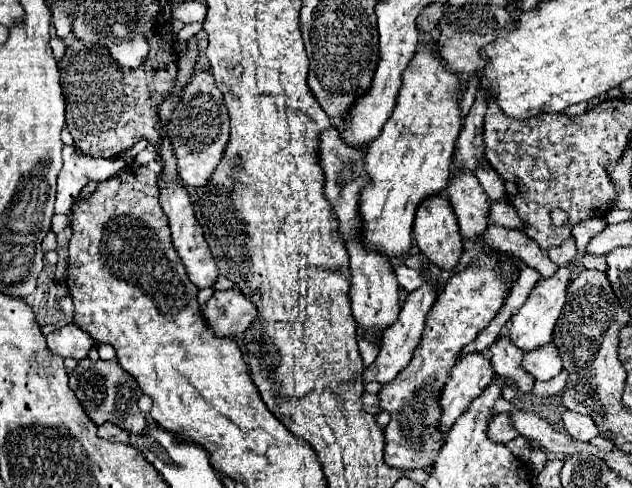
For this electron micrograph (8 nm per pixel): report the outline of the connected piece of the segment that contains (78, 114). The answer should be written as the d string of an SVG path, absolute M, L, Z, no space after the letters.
M153 28L149 44L149 60L133 71L119 68L107 50L87 50L77 38L67 44L59 68L63 96L67 100L67 126L79 152L97 158L117 158L121 150L135 146L139 140L147 140L151 146L157 144L157 106L173 88L177 52L173 48L175 42L165 42L157 28Z

